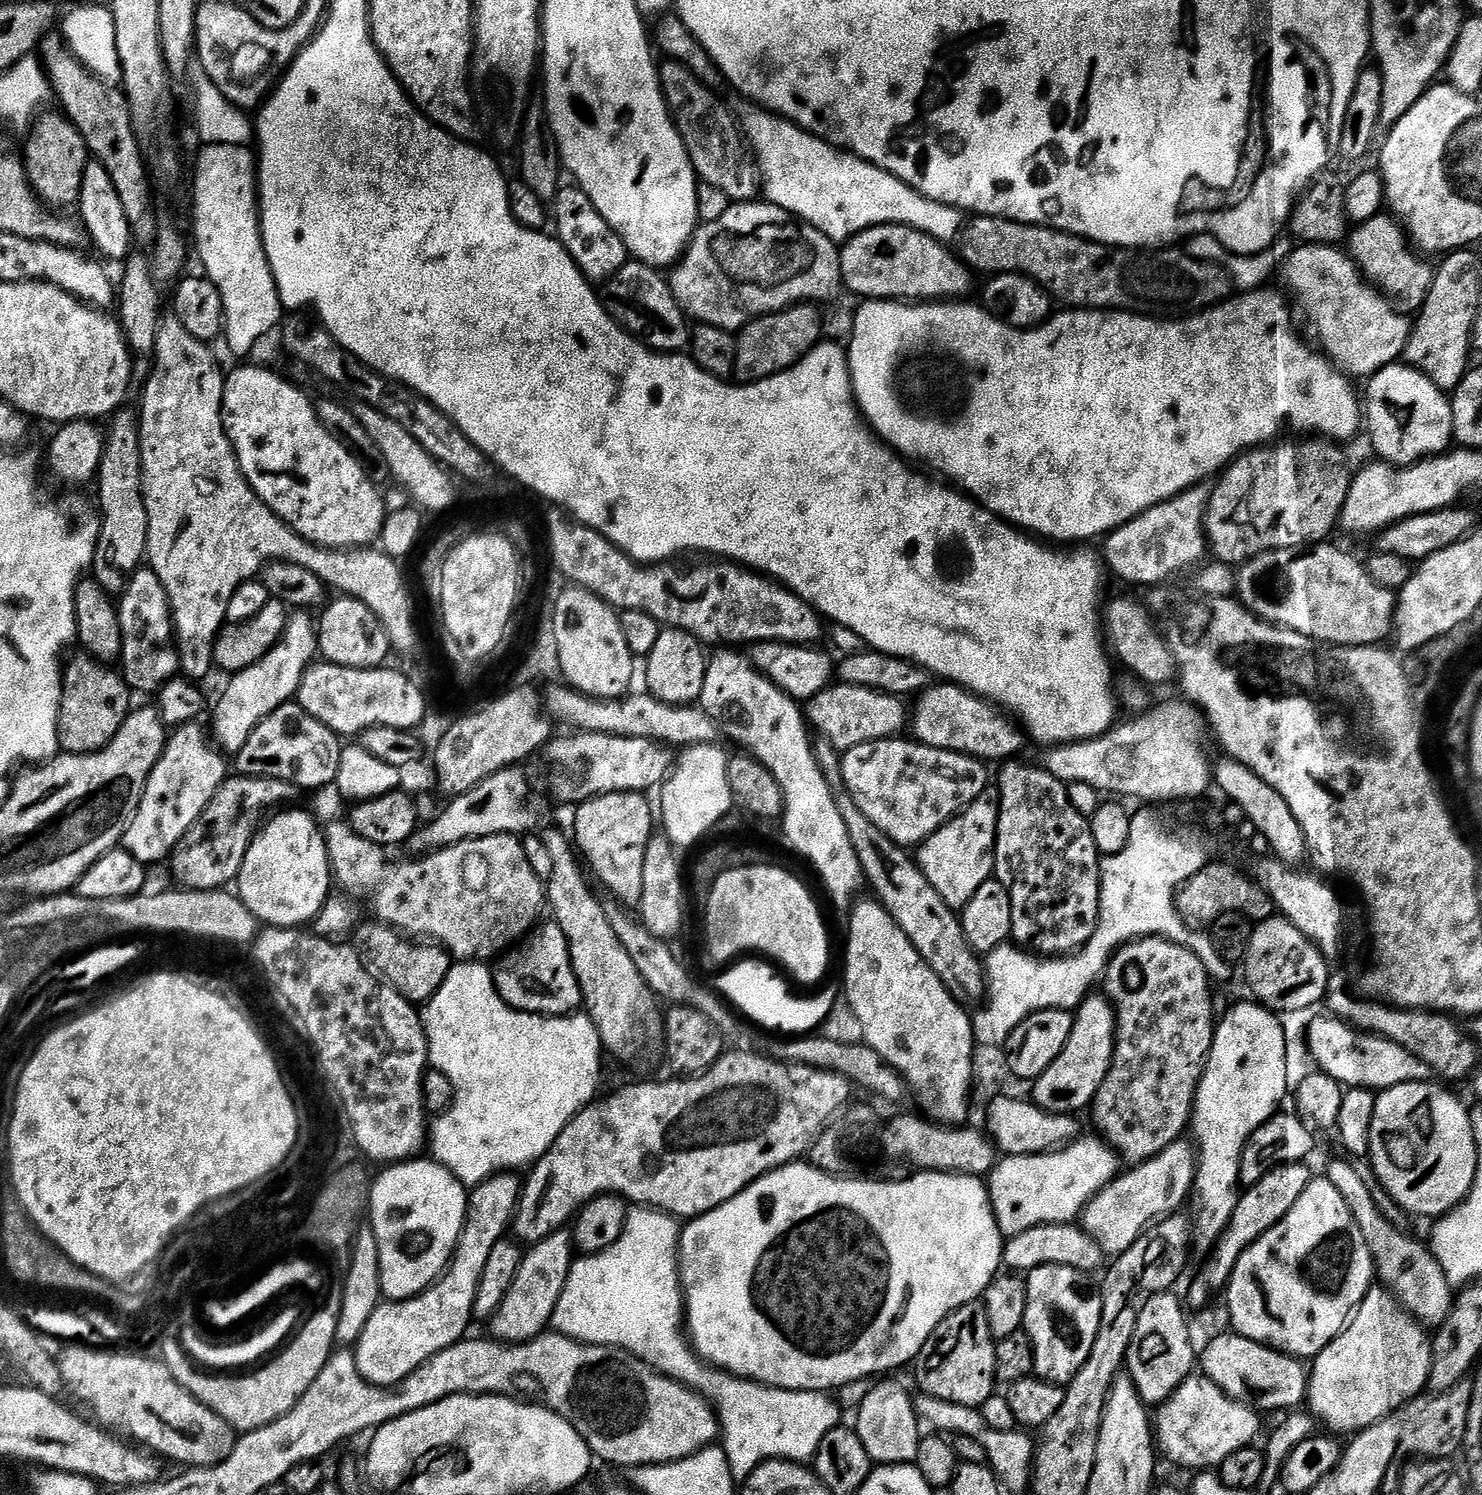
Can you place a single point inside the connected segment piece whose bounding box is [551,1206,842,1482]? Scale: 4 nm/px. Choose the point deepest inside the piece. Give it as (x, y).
(629, 1297)

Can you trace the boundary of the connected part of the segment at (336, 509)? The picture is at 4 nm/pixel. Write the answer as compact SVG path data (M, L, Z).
M236 368L232 373L229 371L224 381L224 428L228 432L232 449L236 451L240 469L244 477L248 479L249 486L258 494L260 501L275 516L290 525L303 540L321 544L323 548L363 548L375 545L379 541L386 515L386 500L381 489L372 484L370 478L366 478L362 466L358 466L358 462L354 462L351 454L342 450L342 446L338 446L338 442L334 442L334 438L330 438L330 434L316 416L316 404L313 401L308 401L307 394L299 392L290 381L275 376L268 368Z

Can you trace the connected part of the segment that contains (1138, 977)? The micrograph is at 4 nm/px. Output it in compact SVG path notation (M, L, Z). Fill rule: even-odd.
M1145 936L1139 940L1121 944L1112 953L1112 959L1108 961L1108 967L1104 969L1103 984L1103 995L1108 997L1113 1010L1116 1012L1116 1045L1112 1055L1112 1065L1109 1067L1102 1086L1098 1086L1098 1094L1092 1099L1090 1113L1092 1112L1092 1124L1097 1128L1093 1129L1098 1133L1100 1139L1120 1157L1121 1161L1135 1166L1142 1163L1143 1160L1154 1158L1162 1150L1166 1150L1166 1146L1170 1146L1174 1141L1181 1139L1189 1127L1192 1119L1192 1104L1196 1101L1196 1091L1212 1049L1212 1038L1218 1023L1211 1006L1213 989L1210 987L1210 981L1202 962L1198 962L1198 958L1194 958L1194 954L1190 954L1190 950L1186 950L1162 936Z

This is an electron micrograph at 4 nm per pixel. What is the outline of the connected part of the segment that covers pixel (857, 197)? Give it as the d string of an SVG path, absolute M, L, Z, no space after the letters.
M767 110L752 111L756 112L746 113L744 120L742 116L742 131L760 173L762 196L767 203L778 205L796 219L803 220L805 224L826 234L826 238L837 242L847 242L867 228L877 228L880 224L906 224L941 242L952 242L959 237L962 227L960 209L926 198L922 193L915 192L908 184L902 183L897 176L883 172L873 164L867 164L859 156L832 147L820 137L796 127L790 120L785 120Z

